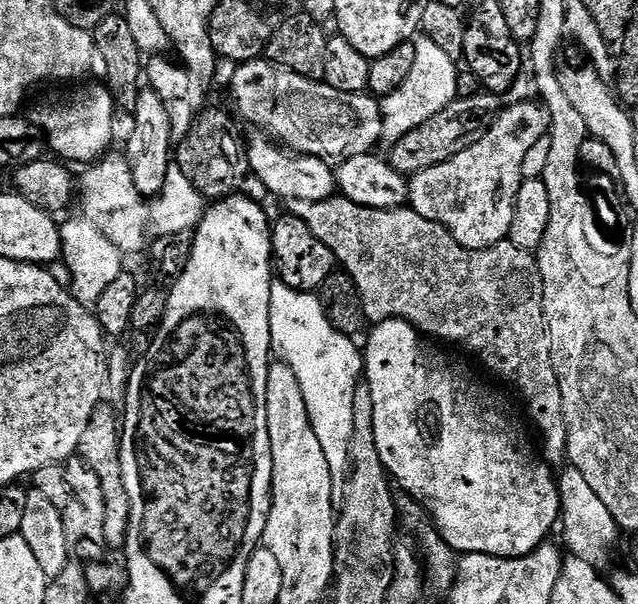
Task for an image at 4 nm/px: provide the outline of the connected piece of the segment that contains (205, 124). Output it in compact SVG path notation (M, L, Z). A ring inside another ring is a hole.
M201 113L197 123L188 132L184 147L179 147L179 166L193 182L198 192L208 200L223 200L235 195L250 178L248 151L245 139L240 139L236 126L224 114Z

